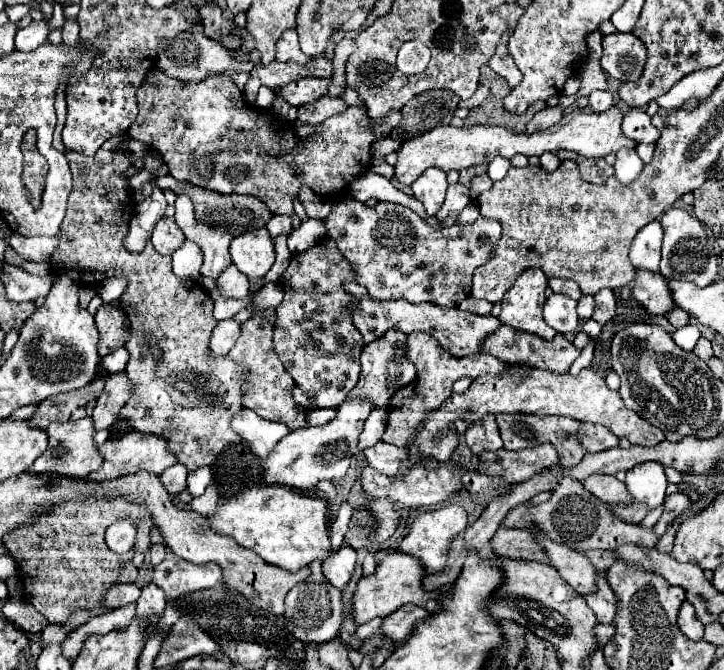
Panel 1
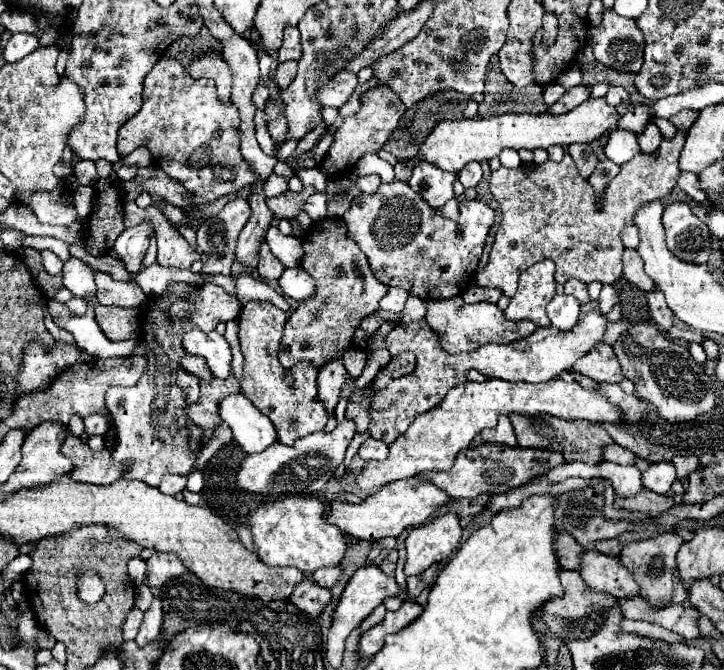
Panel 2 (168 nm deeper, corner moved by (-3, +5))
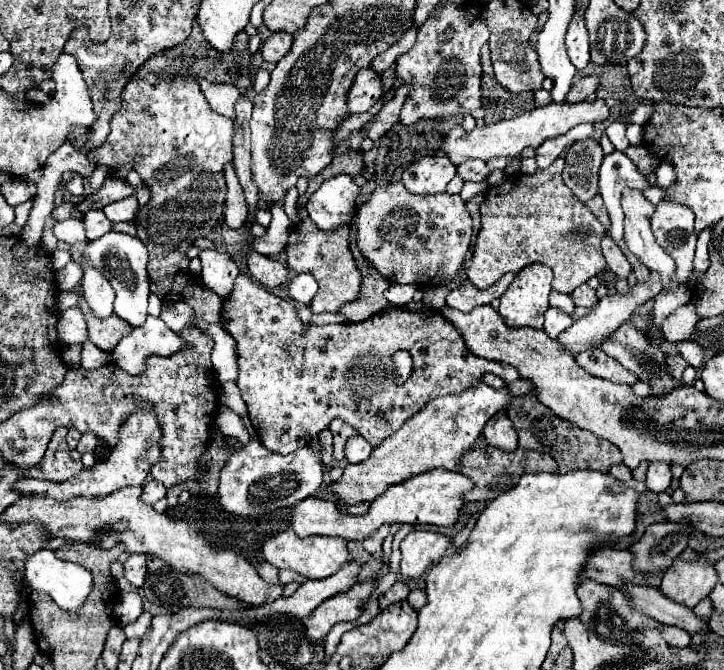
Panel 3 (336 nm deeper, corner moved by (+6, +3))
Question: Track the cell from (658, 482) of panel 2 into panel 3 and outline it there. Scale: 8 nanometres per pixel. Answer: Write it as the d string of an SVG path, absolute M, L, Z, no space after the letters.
M651 463L647 469L645 485L649 491L663 493L671 485L671 467L667 463Z

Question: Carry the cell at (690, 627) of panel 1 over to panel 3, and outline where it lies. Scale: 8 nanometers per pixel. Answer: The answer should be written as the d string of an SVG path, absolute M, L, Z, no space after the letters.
M661 625L659 631L661 631L661 637L667 641L667 645L671 645L671 647L689 647L689 643L691 643L691 637L687 635L687 631L683 631L679 627Z

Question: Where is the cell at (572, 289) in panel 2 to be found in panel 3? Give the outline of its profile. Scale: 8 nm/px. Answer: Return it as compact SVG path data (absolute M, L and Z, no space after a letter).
M585 283L585 285L579 285L571 295L569 295L575 303L575 307L593 307L597 303L597 297L595 297L595 291Z

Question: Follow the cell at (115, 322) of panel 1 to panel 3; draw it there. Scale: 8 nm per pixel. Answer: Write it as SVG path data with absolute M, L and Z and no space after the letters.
M85 299L79 301L79 307L81 307L81 311L83 311L83 315L85 315L85 321L87 321L89 339L91 339L101 351L111 353L111 351L115 349L115 345L131 331L131 325L129 325L127 321L119 319L117 315L109 315L109 317L105 317L105 319L95 317Z

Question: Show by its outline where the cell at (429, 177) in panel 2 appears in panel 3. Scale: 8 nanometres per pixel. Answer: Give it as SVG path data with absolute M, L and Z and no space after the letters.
M423 157L403 171L403 185L415 195L443 193L455 177L455 165L445 157Z

